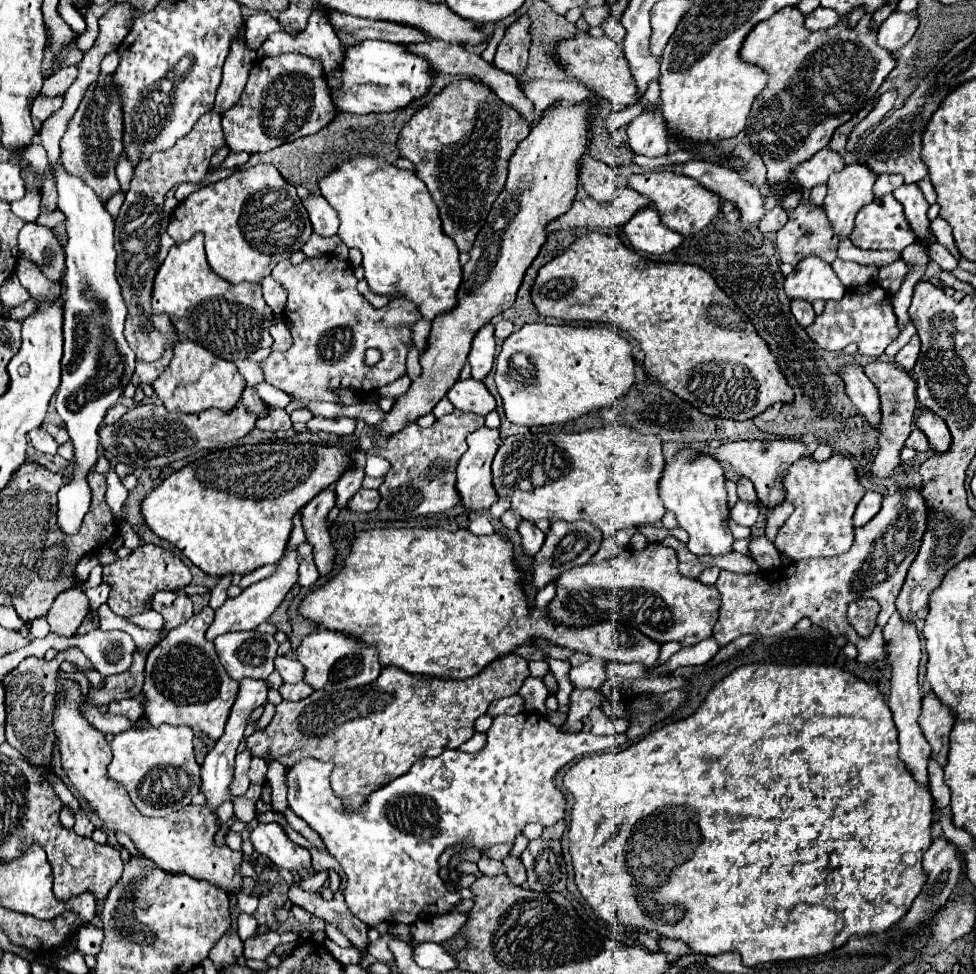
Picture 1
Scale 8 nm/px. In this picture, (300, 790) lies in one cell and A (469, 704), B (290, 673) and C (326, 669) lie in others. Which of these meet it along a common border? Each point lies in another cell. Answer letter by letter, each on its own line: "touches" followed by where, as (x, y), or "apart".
A: touches (372, 792)
B: apart
C: apart

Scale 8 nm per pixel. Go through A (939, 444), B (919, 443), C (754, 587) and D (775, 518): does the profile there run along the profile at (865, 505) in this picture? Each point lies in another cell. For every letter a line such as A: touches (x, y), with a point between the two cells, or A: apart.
A: apart
B: apart
C: touches (872, 516)
D: apart

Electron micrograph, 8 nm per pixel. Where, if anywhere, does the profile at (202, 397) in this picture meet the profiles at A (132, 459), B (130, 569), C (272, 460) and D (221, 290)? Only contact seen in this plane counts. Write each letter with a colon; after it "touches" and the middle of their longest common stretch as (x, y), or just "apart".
A: touches (201, 411)
B: apart
C: apart
D: touches (207, 349)

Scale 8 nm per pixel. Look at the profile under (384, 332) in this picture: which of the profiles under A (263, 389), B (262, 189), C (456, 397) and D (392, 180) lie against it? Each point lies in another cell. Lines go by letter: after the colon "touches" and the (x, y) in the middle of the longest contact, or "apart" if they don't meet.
A: touches (281, 390)
B: touches (277, 263)
C: apart
D: touches (413, 304)

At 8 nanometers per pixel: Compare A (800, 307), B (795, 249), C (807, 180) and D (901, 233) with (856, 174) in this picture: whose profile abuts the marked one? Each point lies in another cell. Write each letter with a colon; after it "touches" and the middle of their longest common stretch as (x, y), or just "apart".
A: apart
B: touches (829, 223)
C: touches (835, 172)
D: touches (856, 214)

